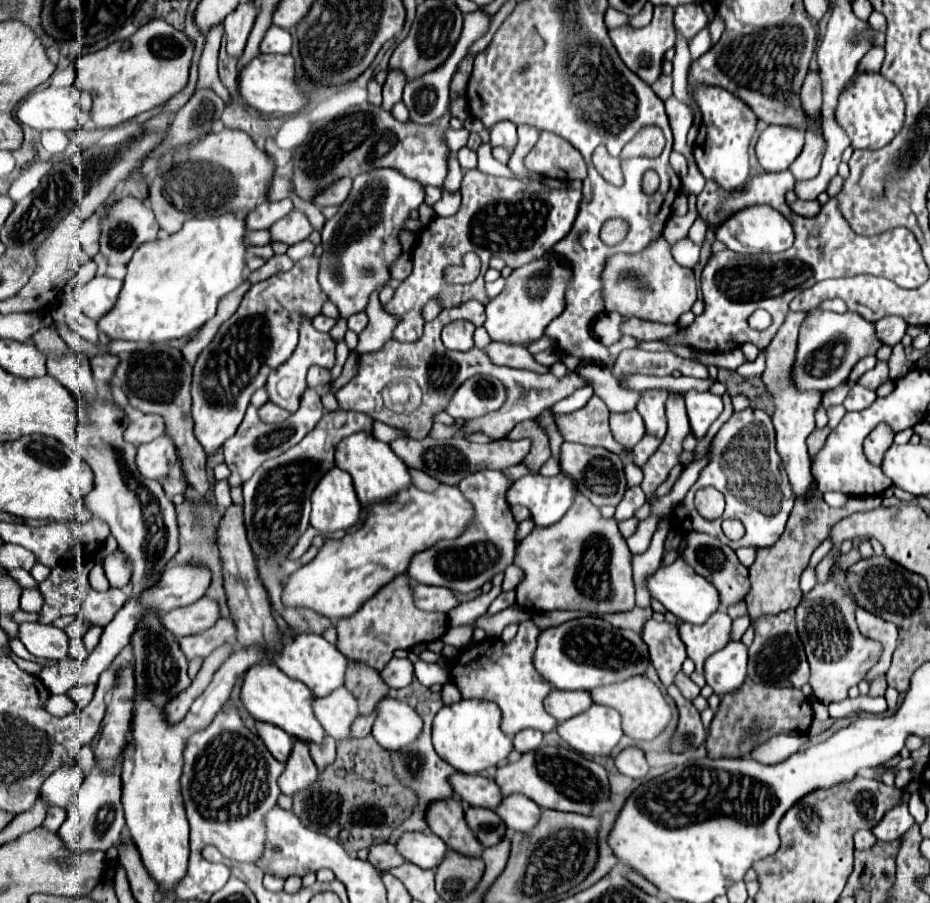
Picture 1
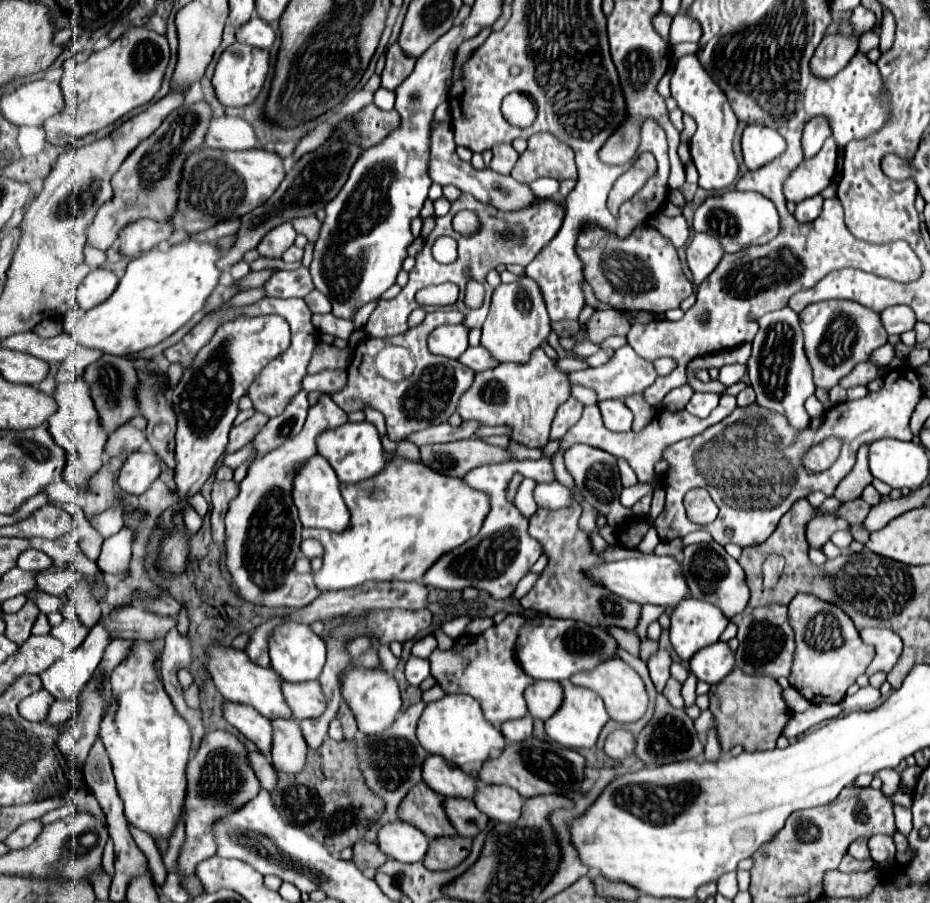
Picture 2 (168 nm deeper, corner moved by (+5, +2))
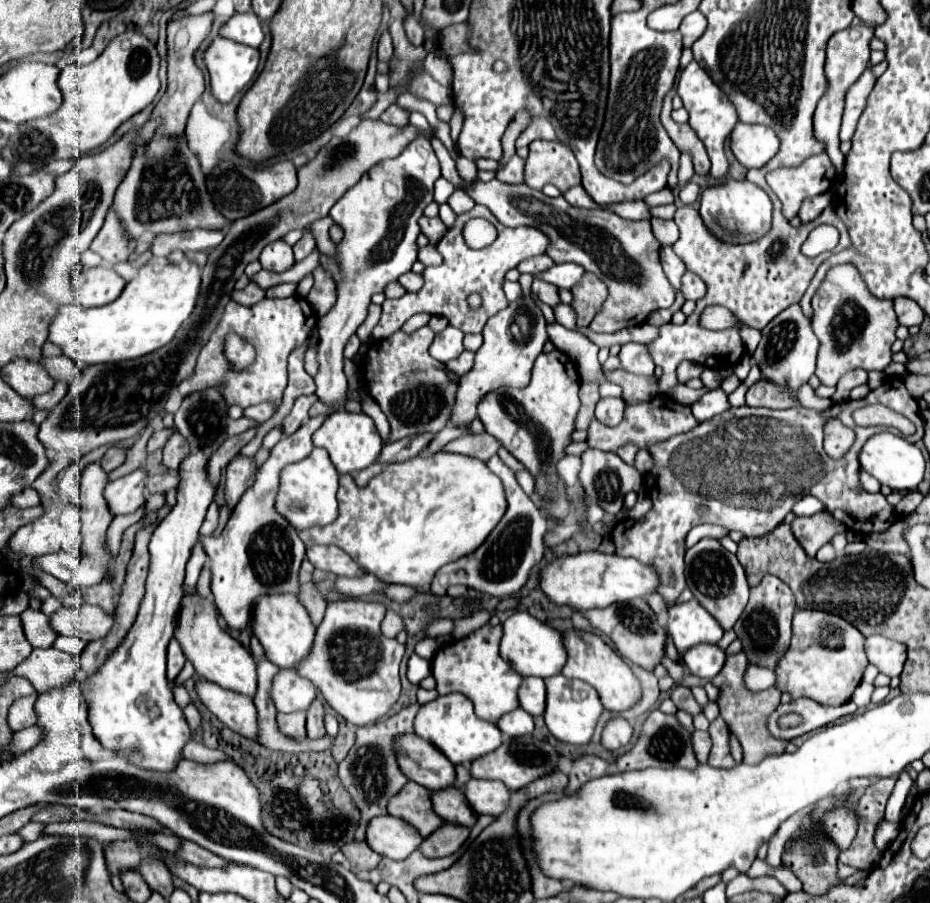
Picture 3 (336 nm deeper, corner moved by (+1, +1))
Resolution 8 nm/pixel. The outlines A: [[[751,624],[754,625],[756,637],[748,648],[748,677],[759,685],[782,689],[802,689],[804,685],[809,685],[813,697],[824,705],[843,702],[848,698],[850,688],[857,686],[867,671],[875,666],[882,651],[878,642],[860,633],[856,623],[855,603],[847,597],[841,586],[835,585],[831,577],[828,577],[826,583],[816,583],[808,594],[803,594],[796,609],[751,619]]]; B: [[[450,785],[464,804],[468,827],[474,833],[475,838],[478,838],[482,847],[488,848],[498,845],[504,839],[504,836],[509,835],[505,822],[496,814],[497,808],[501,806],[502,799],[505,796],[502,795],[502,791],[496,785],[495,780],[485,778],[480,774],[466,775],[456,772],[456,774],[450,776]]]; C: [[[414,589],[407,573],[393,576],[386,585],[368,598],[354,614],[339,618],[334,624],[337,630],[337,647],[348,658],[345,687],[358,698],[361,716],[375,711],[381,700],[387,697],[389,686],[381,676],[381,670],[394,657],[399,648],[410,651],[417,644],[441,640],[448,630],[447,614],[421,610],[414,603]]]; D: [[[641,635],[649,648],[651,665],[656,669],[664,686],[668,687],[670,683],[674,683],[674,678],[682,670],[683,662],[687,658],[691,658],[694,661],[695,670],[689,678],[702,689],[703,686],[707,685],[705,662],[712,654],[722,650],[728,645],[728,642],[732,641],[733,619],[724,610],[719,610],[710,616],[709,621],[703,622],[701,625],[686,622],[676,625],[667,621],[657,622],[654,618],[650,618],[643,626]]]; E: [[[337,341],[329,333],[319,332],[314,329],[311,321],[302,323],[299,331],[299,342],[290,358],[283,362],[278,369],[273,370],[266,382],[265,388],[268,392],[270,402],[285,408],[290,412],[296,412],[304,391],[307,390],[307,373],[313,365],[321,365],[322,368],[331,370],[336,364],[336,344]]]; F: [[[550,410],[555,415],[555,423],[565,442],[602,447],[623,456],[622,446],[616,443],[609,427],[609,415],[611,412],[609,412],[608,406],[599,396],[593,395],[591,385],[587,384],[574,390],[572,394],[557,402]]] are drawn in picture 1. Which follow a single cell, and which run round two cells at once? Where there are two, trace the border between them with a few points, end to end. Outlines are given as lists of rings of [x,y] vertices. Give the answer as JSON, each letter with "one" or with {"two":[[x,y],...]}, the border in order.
{"A":{"two":[[795,609],[795,627],[809,665],[809,684]]},"B":{"two":[[465,806],[479,806],[495,811]]},"C":{"two":[[349,661],[362,661],[380,671]]},"D":{"two":[[679,625],[679,638],[685,646],[687,657]]},"E":"one","F":{"two":[[592,394],[582,407],[566,413],[554,414]]}}

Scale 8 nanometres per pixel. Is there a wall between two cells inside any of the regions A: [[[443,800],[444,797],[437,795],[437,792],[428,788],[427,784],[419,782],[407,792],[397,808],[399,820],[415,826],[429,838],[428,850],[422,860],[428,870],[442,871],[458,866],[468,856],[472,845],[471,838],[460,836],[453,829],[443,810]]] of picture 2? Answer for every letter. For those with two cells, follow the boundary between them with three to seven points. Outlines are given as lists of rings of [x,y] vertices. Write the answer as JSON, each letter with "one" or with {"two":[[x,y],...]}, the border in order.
{"A":{"two":[[456,833],[433,837],[429,841]]}}

